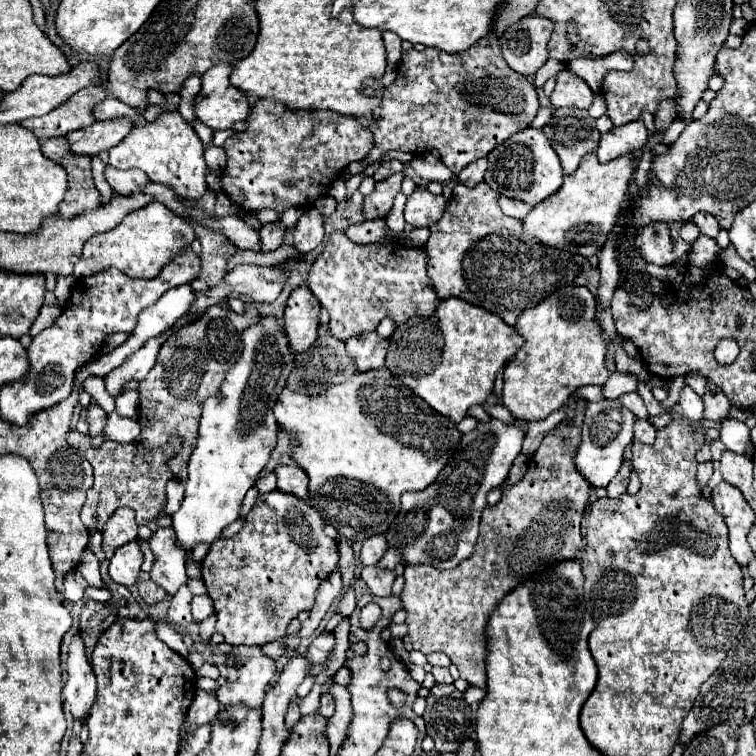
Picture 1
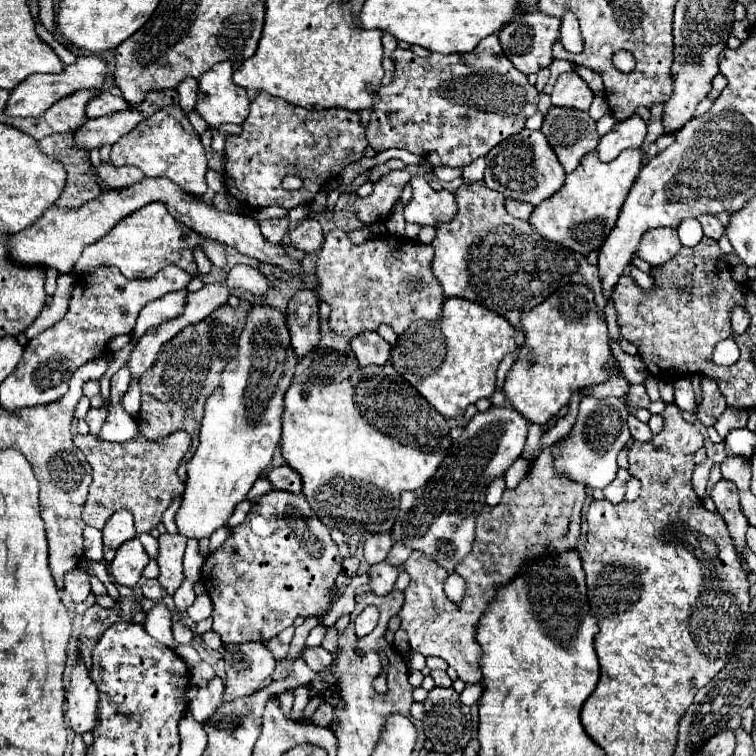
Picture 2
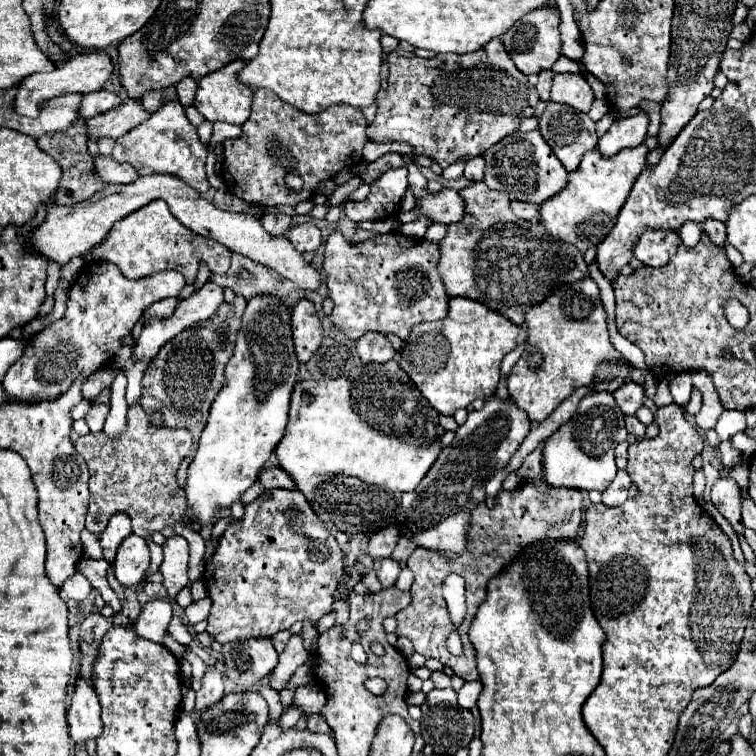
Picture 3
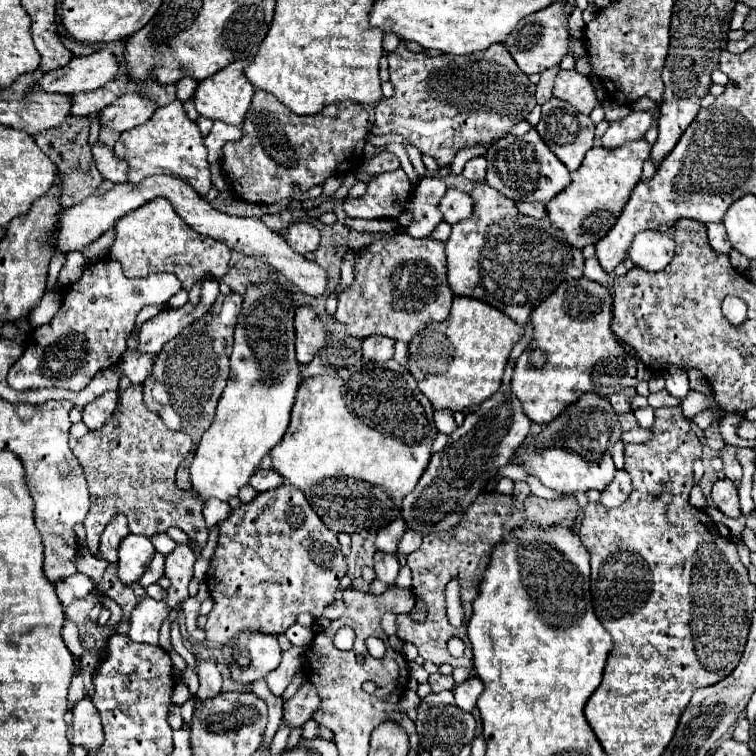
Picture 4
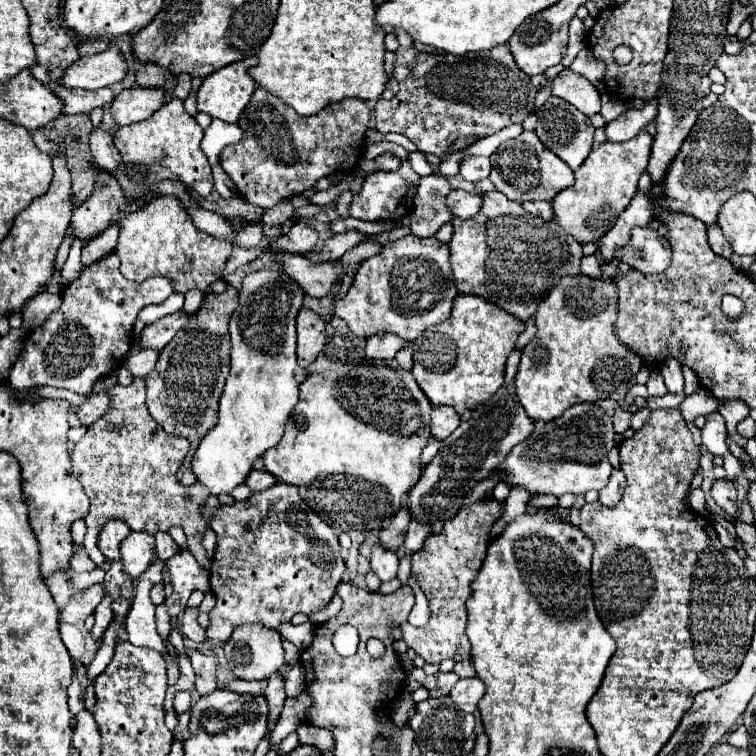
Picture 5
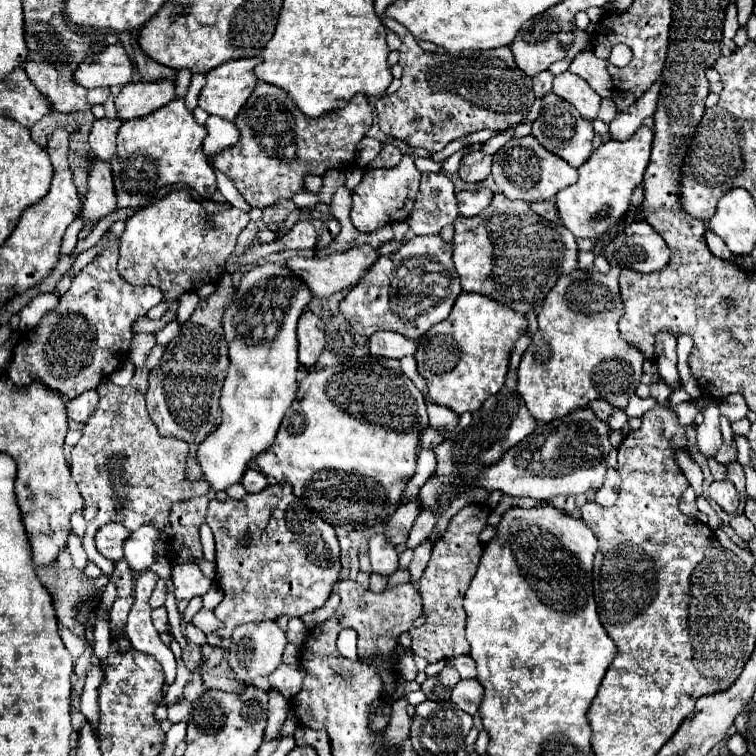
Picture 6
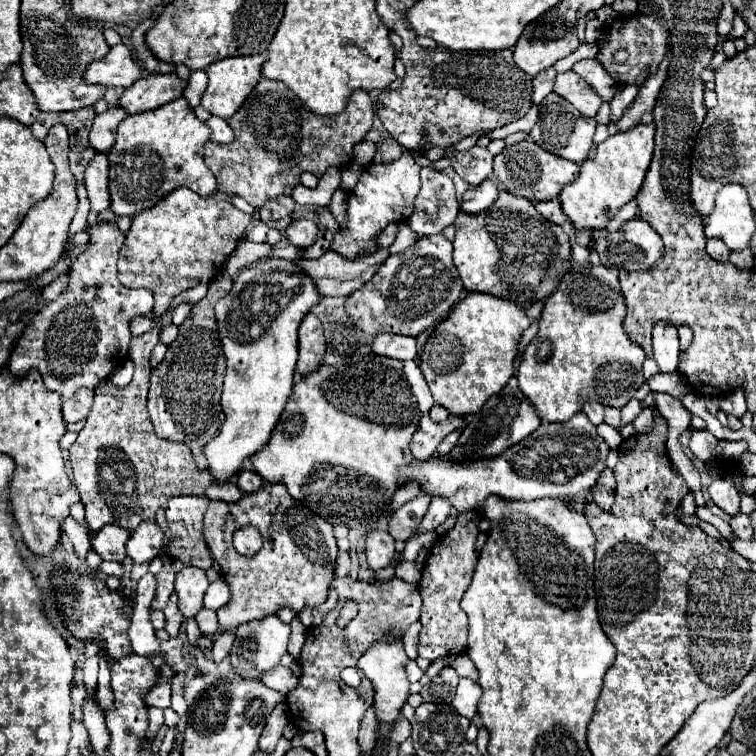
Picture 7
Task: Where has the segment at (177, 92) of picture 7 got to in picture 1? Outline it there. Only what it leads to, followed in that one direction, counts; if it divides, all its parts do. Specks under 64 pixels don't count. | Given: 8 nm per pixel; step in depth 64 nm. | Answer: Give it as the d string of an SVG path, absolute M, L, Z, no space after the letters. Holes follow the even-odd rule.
M116 118L108 122L96 120L92 126L70 132L68 142L72 144L74 154L88 154L94 156L102 150L110 150L112 146L120 144L122 138L132 130L130 118Z

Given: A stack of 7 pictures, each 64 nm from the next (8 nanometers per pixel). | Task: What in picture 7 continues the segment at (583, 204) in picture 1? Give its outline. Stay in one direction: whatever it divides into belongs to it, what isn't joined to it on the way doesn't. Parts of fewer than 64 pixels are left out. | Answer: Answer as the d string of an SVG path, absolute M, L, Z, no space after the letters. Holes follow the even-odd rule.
M654 122L652 124L636 124L632 130L616 132L608 136L598 148L596 156L586 160L580 166L580 176L576 182L564 186L560 194L562 210L570 218L574 230L602 230L616 210L628 204L644 182L644 176L650 168L654 152Z

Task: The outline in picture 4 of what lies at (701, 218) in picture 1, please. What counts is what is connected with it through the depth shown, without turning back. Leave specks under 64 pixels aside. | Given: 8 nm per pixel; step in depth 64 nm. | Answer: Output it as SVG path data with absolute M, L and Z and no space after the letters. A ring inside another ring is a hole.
M706 224L708 228L708 240L710 240L710 246L720 252L720 254L730 254L732 246L728 242L728 236L726 236L726 230L722 224Z

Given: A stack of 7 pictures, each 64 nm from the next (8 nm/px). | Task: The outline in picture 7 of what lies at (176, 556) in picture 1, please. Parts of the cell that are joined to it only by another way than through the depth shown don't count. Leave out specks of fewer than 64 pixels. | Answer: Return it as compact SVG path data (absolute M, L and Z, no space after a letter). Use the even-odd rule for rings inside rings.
M184 568L176 574L176 596L178 608L186 618L196 618L196 614L204 608L202 600L208 590L206 572L200 568Z

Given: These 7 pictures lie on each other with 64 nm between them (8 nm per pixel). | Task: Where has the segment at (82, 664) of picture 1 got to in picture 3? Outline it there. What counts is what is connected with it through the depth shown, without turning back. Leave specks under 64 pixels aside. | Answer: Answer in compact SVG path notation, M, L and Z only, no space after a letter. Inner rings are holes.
M78 680L70 694L68 728L74 742L96 740L100 736L102 730L100 704L92 684L88 684L86 680Z

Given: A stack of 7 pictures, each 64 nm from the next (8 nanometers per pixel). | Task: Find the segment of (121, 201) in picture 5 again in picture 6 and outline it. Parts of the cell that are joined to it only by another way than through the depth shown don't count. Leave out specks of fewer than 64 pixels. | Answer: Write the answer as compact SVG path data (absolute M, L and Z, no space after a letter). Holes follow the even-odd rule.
M94 160L92 174L88 176L88 200L84 204L84 222L96 224L100 218L114 212L116 208L118 206L110 164Z

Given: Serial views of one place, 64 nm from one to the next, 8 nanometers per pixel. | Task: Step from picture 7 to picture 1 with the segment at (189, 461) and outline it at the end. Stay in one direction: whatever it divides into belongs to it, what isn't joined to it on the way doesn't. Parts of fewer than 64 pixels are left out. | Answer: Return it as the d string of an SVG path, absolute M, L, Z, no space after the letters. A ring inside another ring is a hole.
M70 432L68 440L74 448L78 448L84 454L84 458L94 468L94 484L88 490L88 496L80 514L86 528L102 530L108 518L124 504L134 504L138 526L150 524L152 520L158 518L160 510L166 506L166 484L174 478L172 470L168 468L168 462L178 454L182 446L182 438L172 438L160 450L148 450L142 442L118 444L112 440L106 440L100 448L94 448L90 442L92 438L80 432Z

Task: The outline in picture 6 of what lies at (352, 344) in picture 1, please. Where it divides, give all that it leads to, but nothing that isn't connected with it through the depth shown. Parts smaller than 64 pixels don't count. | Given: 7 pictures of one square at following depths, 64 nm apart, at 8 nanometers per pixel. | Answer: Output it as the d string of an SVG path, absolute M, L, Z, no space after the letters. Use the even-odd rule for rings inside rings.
M376 332L370 336L370 352L384 358L404 358L416 354L416 342L392 332Z

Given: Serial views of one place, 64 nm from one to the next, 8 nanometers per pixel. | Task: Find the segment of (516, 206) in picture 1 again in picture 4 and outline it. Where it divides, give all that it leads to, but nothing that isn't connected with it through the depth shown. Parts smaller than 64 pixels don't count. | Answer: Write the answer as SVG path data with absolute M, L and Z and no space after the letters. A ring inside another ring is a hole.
M518 202L516 204L518 210L526 216L532 216L532 218L546 218L546 206L542 202Z

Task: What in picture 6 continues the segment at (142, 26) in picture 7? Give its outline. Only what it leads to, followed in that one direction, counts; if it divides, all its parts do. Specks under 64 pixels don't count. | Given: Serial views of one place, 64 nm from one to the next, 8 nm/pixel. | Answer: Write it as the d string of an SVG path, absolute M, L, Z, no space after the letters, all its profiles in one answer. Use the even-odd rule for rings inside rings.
M138 32L132 34L132 46L134 46L134 60L138 66L138 72L142 76L142 80L174 80L176 78L176 70L162 66L158 62L154 62L152 58L148 58L140 46L138 46Z

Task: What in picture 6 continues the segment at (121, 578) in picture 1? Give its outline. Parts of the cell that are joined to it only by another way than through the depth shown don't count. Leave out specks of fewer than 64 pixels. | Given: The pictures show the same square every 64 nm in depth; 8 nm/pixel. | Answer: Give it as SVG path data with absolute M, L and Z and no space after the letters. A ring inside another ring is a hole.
M142 526L124 542L124 558L134 570L148 570L158 554L160 532L152 526Z

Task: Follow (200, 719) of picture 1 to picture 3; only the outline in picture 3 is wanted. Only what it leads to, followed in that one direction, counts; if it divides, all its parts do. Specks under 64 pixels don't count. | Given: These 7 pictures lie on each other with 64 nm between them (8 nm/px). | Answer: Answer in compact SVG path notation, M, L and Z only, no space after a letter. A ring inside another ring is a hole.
M208 668L202 678L202 688L196 692L196 710L194 714L200 716L208 706L216 704L224 696L224 682L222 674L216 668Z

